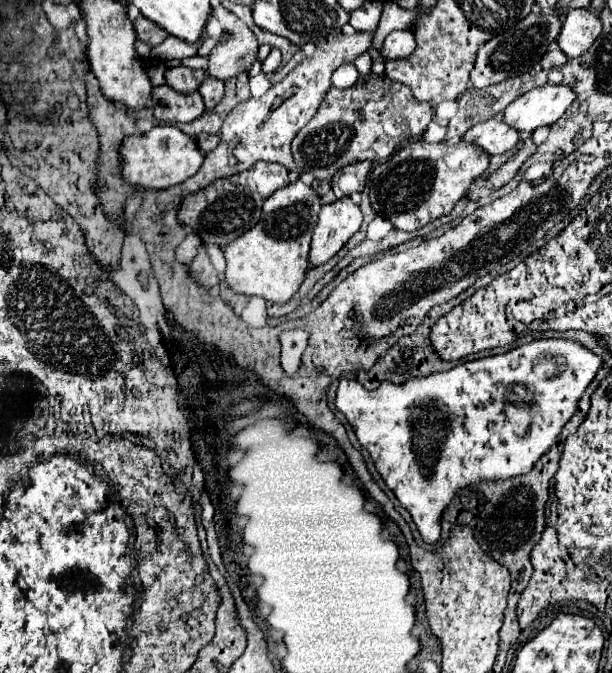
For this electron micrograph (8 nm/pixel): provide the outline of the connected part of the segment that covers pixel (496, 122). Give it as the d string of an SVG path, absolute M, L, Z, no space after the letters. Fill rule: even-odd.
M494 116L492 120L472 126L464 134L464 140L478 144L482 150L486 150L490 156L494 156L494 154L504 154L504 152L516 148L518 140L520 140L520 132L516 132L514 128L508 128L508 124L504 124L504 120L500 116Z

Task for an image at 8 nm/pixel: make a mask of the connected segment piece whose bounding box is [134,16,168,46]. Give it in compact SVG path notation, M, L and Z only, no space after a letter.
M138 16L136 22L134 22L134 28L136 28L136 34L142 42L146 42L148 46L158 46L162 44L162 40L168 36L164 32L164 28L156 28L156 24L152 24L150 20L144 20L144 16Z

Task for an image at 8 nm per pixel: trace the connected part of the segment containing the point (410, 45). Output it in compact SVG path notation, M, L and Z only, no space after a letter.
M394 30L386 36L380 56L384 60L402 60L404 56L412 56L412 52L416 50L416 40L414 34L410 34L410 30Z

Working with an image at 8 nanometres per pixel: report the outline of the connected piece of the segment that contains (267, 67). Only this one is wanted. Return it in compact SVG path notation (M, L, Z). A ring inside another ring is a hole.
M274 48L272 52L270 52L270 56L264 60L264 66L262 66L262 70L268 74L268 72L274 72L274 70L278 70L280 68L280 52Z

